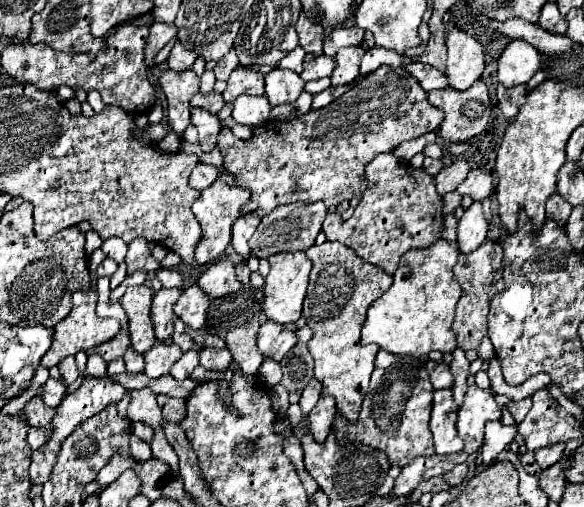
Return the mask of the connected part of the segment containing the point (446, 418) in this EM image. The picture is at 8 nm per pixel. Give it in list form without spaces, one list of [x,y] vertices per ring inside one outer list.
[[[436,390],[432,404],[430,432],[436,454],[456,454],[462,450],[462,438],[456,432],[458,406],[452,400],[452,390]]]

